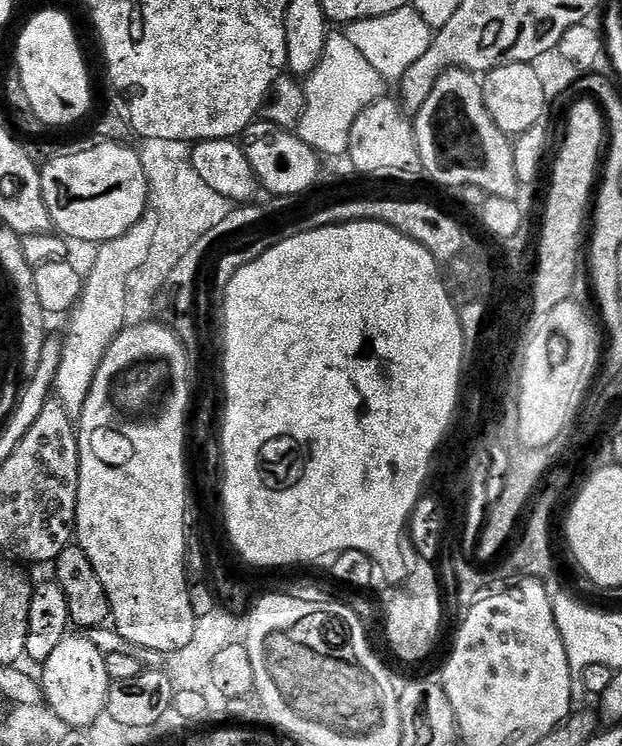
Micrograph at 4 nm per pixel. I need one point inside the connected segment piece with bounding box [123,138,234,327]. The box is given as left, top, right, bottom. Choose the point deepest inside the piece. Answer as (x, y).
(175, 191)

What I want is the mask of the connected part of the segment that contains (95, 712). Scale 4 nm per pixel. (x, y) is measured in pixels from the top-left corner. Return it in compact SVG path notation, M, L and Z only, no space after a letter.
M69 634L43 664L42 687L47 707L72 730L88 730L99 716L105 715L108 690L113 683L106 670L106 657L84 634Z

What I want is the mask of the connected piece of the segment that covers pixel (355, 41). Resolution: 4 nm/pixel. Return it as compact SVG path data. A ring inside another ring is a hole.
M409 6L394 10L394 14L350 22L343 29L343 34L350 38L351 44L370 62L370 66L374 66L374 70L382 74L385 82L399 82L406 70L410 70L410 66L414 66L414 62L418 62L418 58L422 58L422 54L430 50L434 29L426 24L421 14Z

